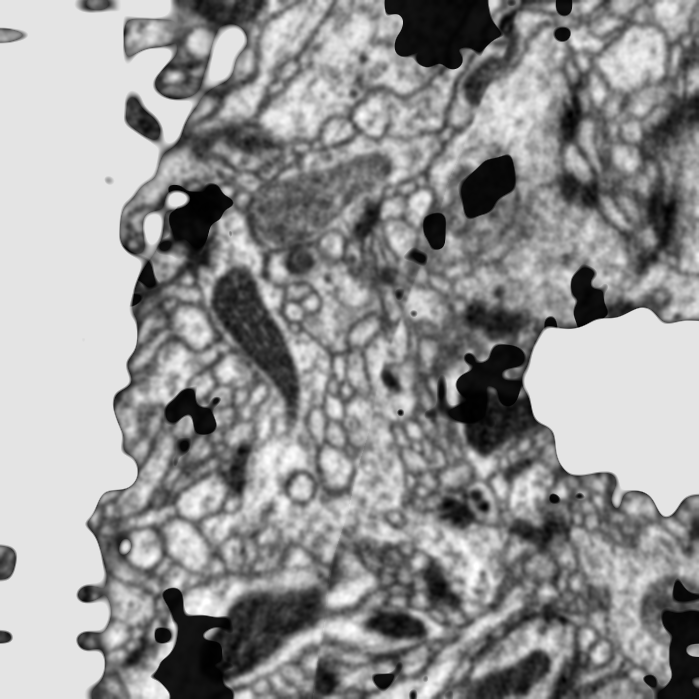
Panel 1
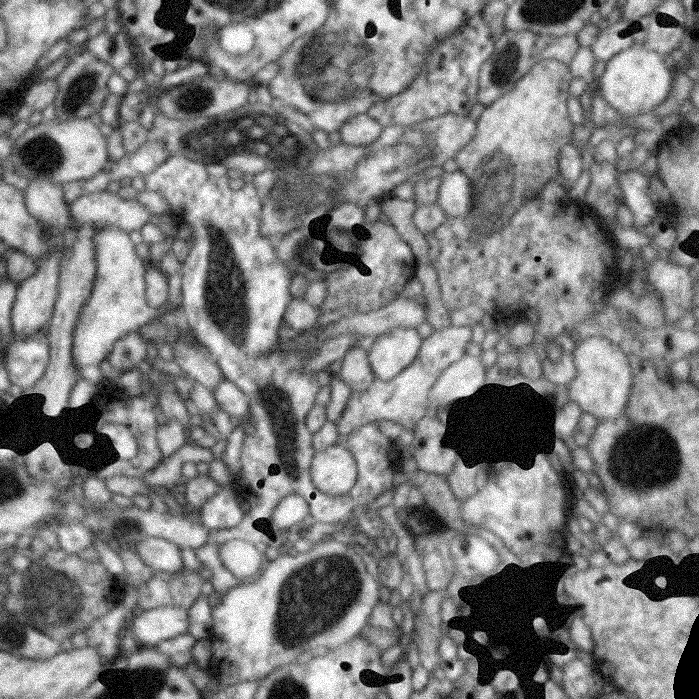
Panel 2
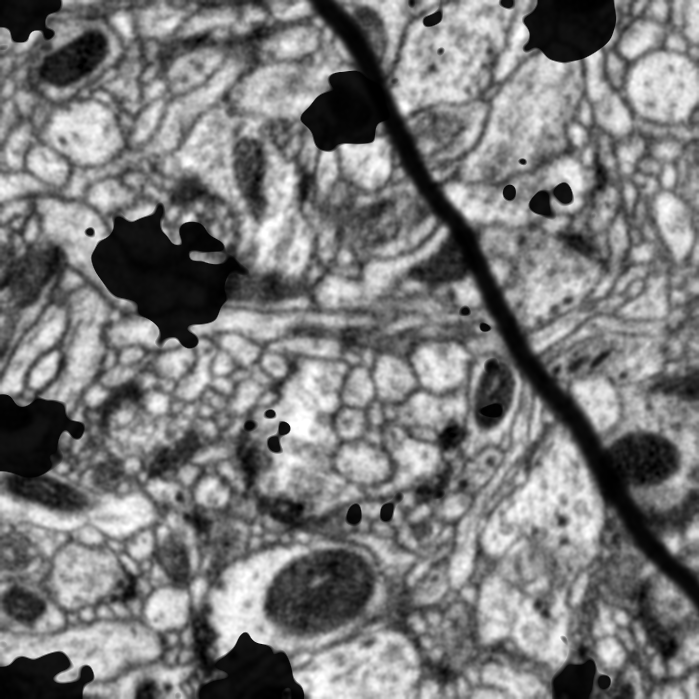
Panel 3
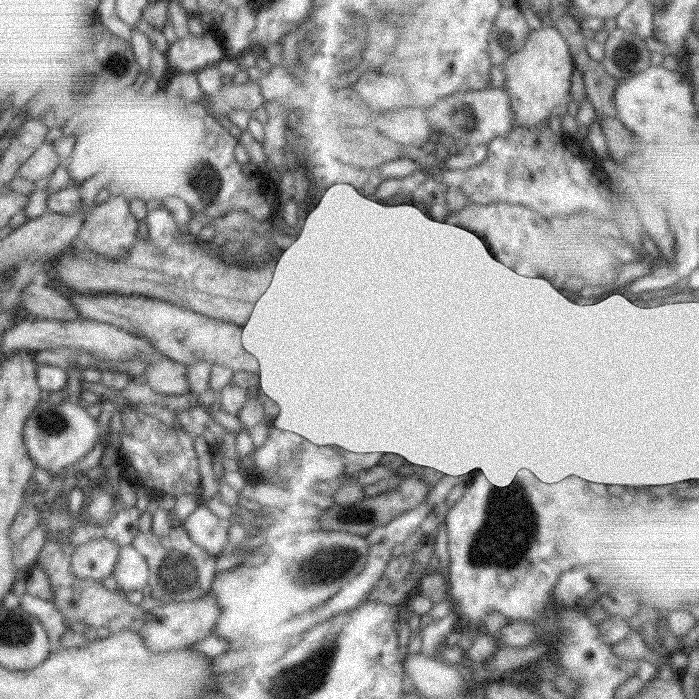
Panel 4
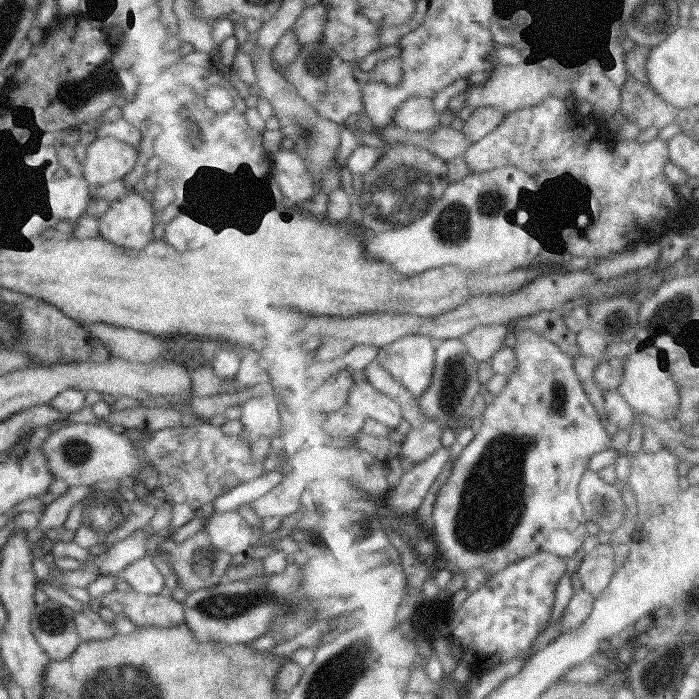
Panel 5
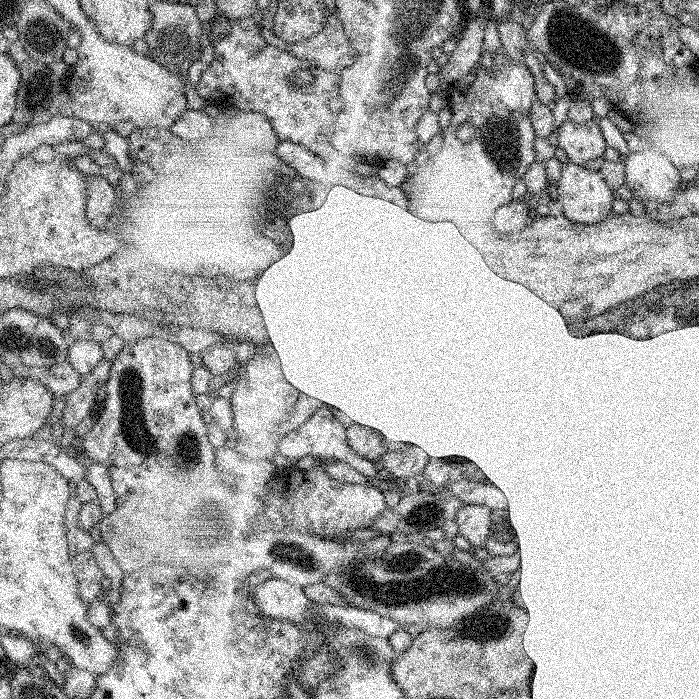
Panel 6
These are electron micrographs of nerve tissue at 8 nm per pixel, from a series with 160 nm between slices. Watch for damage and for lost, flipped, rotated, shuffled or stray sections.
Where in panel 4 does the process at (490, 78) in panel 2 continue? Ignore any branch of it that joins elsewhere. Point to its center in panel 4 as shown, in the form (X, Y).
(511, 31)

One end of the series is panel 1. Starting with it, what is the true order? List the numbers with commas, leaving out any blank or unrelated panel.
1, 2, 3, 4, 5, 6

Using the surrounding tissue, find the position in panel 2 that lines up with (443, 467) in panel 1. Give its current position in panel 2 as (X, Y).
(430, 457)

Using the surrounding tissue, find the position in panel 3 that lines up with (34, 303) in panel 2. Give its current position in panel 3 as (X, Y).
(55, 305)

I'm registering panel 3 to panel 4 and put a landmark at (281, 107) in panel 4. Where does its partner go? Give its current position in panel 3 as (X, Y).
(343, 60)

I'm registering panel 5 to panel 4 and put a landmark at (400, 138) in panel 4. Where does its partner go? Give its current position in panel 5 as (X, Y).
(391, 124)

